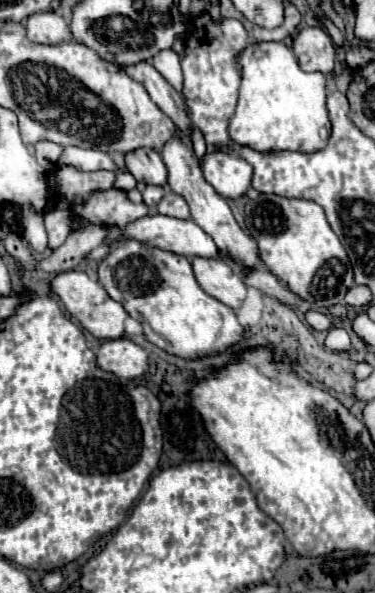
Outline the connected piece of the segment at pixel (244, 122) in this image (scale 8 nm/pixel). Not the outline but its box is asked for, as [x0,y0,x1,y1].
[229,42,331,153]

